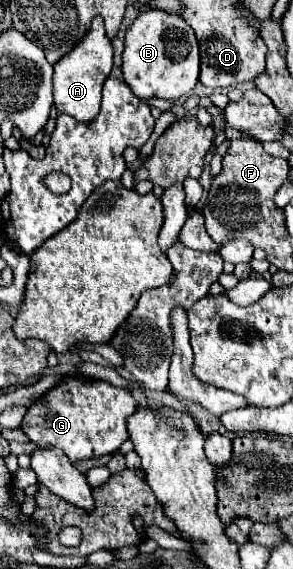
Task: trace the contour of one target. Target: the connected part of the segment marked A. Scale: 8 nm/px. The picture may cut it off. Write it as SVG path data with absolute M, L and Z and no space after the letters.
M101 16L93 18L93 24L85 38L55 64L53 74L53 96L55 106L61 114L69 114L79 122L91 122L99 114L101 106L101 90L103 82L111 74L113 68L113 44L105 32L105 24Z

